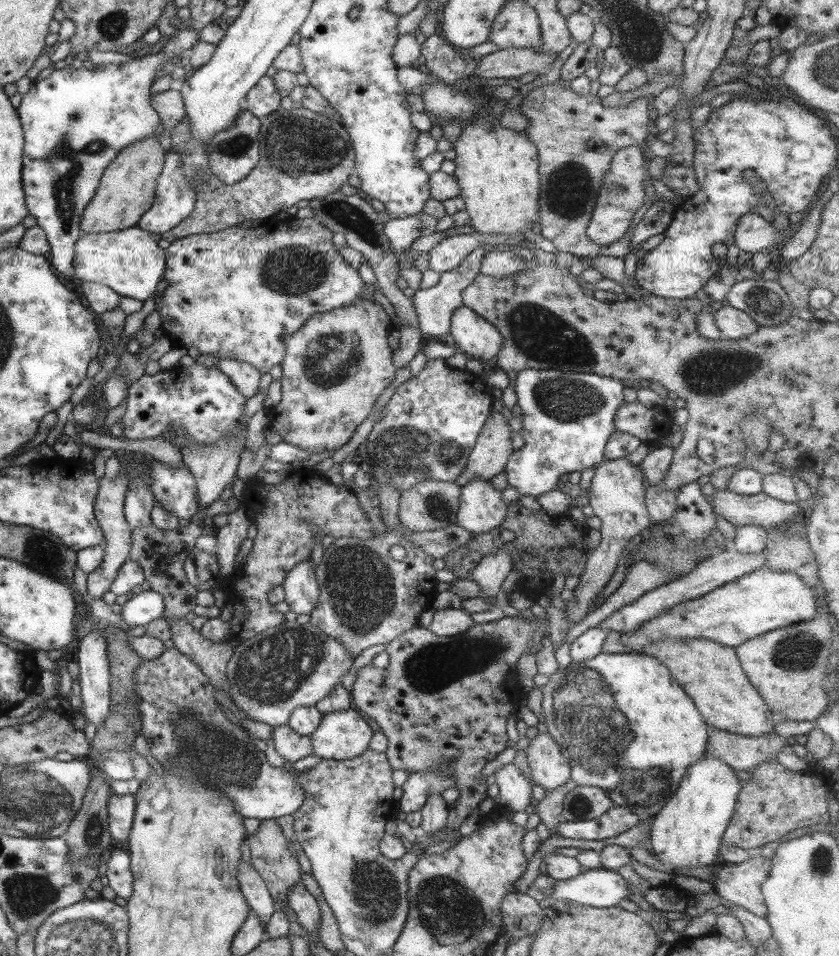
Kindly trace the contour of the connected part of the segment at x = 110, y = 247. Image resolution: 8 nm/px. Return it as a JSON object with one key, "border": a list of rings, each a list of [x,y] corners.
{"border":[[[136,227],[114,233],[83,235],[76,243],[72,274],[77,282],[98,283],[117,292],[144,302],[156,292],[158,284],[164,281],[166,253],[152,234]]]}

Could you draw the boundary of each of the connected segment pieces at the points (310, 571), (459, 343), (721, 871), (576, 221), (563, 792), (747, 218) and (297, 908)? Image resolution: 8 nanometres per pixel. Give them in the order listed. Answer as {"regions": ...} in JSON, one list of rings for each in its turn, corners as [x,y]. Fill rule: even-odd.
{"regions":[[[[312,559],[296,564],[286,575],[283,587],[290,610],[297,615],[310,614],[319,599],[319,584]]],[[[463,304],[452,315],[449,334],[458,350],[484,363],[496,358],[504,345],[502,334],[494,327]]],[[[757,852],[738,864],[719,863],[712,866],[715,890],[720,897],[741,906],[758,916],[767,915],[761,891],[771,871],[771,858]]],[[[562,81],[552,85],[542,85],[530,91],[518,107],[526,116],[526,128],[523,133],[528,140],[537,146],[539,153],[540,204],[539,222],[542,225],[541,235],[552,242],[560,252],[571,252],[574,257],[594,258],[598,256],[600,247],[590,241],[587,228],[596,208],[598,190],[602,188],[604,173],[610,168],[615,152],[640,144],[647,140],[648,126],[648,96],[637,98],[625,107],[604,106],[596,95],[579,95]]],[[[568,779],[562,786],[550,789],[545,792],[544,798],[539,800],[535,812],[540,815],[541,822],[548,827],[548,830],[555,830],[561,824],[563,804],[565,796],[576,787],[572,779]]],[[[744,214],[739,220],[738,229],[734,232],[734,244],[746,253],[760,253],[786,240],[796,232],[799,224],[784,228],[778,232],[773,224],[766,222],[758,214]]],[[[300,883],[291,886],[287,894],[287,902],[294,910],[297,921],[301,924],[310,936],[318,936],[317,930],[320,924],[321,912],[317,900],[308,892],[308,889]]]]}

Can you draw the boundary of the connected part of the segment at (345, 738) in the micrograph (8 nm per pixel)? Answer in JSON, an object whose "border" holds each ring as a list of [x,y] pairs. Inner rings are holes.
{"border":[[[355,710],[323,716],[320,727],[312,734],[314,756],[324,760],[344,761],[357,758],[368,750],[375,731]]]}

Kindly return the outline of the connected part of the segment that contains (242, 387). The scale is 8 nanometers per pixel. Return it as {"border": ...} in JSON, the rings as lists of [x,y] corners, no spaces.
{"border":[[[222,358],[218,361],[217,367],[230,379],[244,398],[252,398],[259,392],[258,385],[262,374],[247,362]]]}

